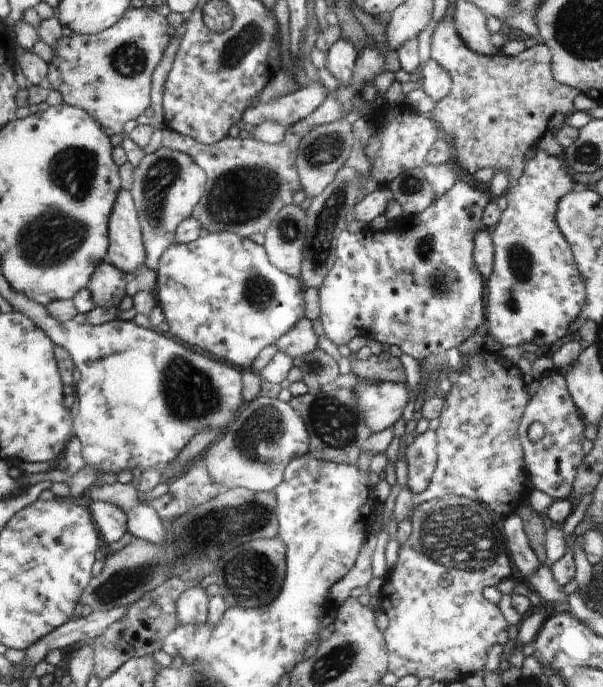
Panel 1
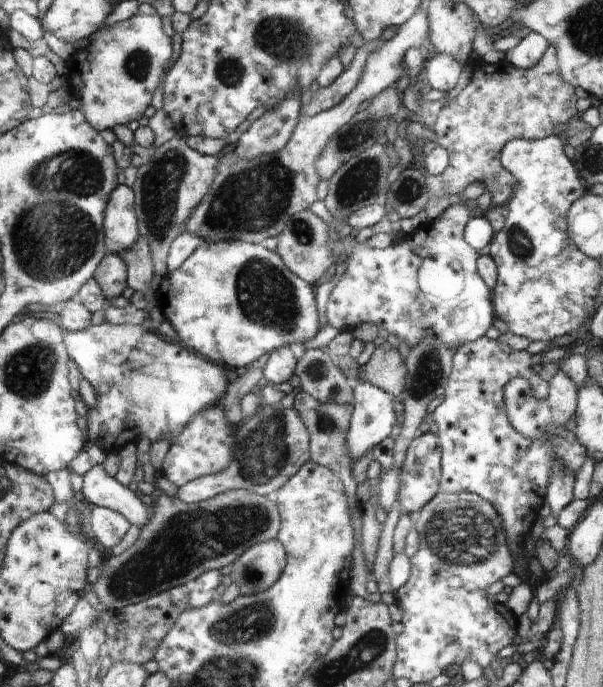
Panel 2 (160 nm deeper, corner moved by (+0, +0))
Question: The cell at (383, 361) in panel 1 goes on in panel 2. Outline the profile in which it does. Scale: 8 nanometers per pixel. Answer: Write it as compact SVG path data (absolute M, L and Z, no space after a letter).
M385 342L373 351L372 357L362 361L358 368L359 379L370 382L398 397L406 386L408 372L399 350Z

